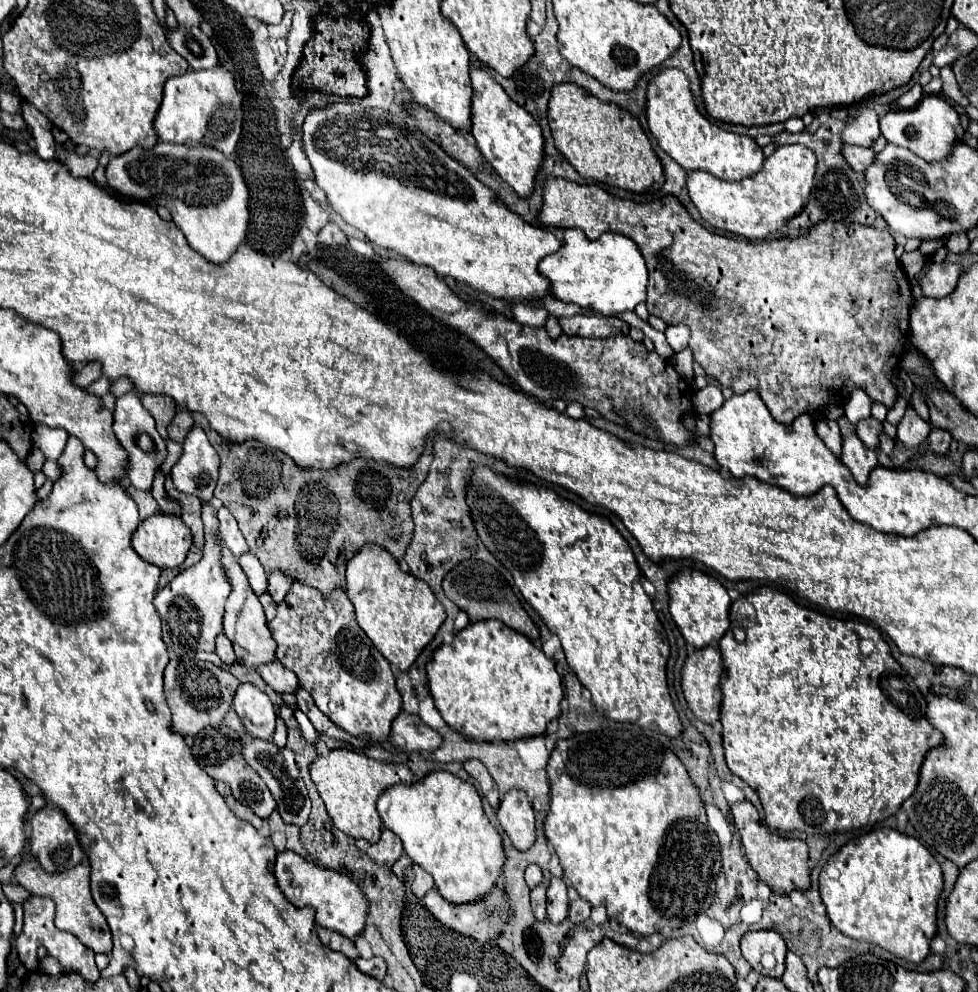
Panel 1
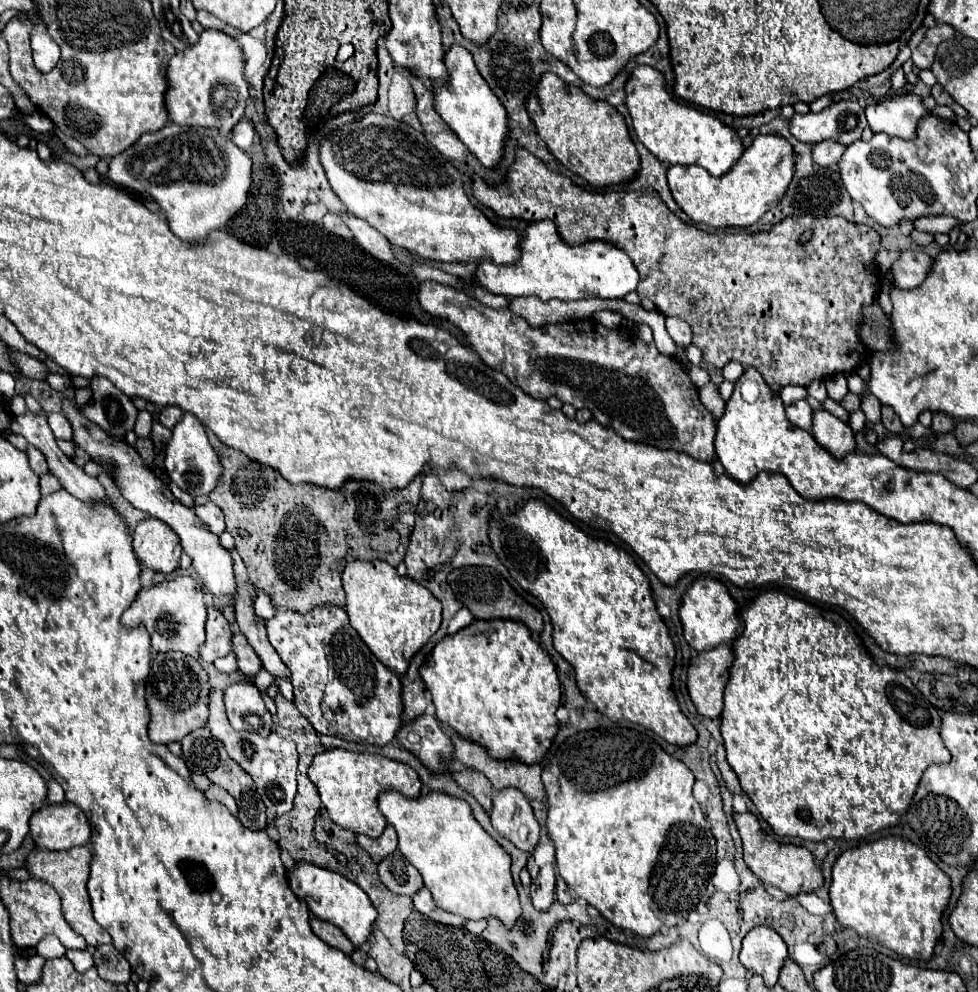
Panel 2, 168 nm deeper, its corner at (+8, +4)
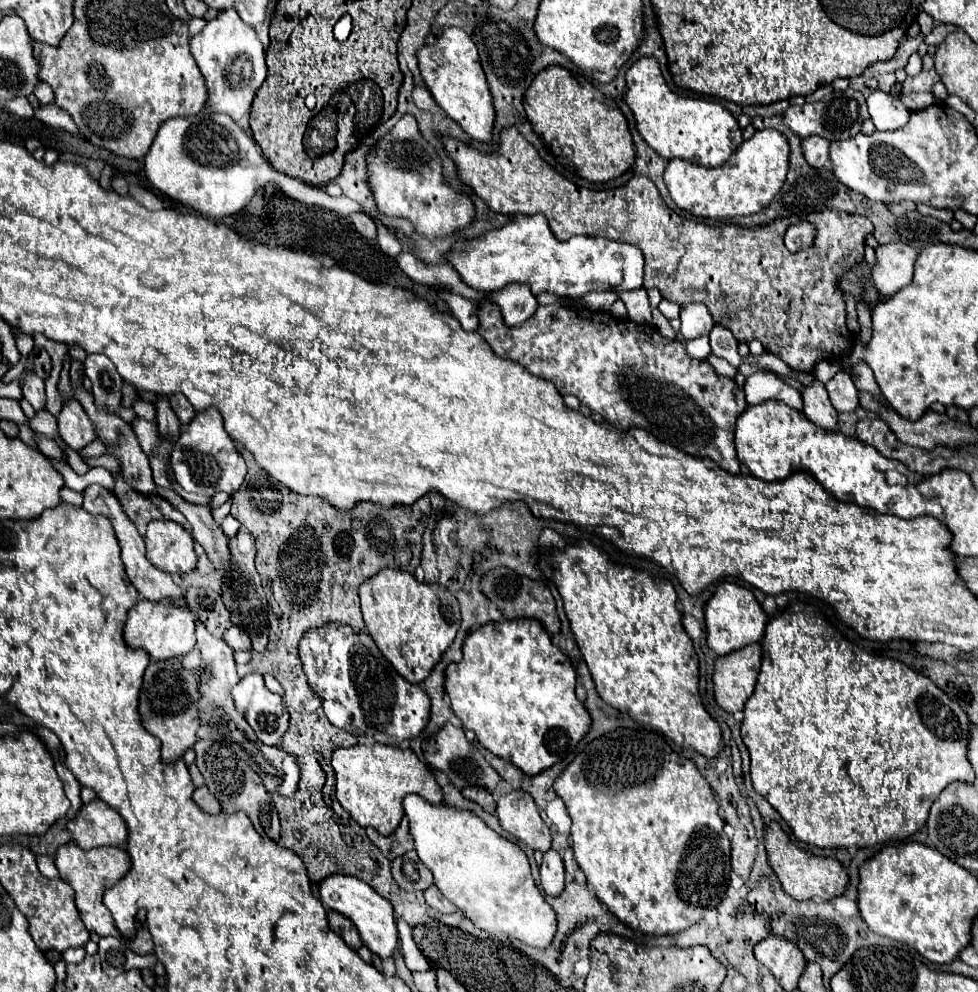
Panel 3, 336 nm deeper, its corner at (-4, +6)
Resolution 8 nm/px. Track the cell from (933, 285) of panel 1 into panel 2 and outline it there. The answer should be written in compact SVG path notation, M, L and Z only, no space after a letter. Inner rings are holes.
M902 251L900 259L892 265L894 283L902 289L916 289L932 269L932 257L922 251Z

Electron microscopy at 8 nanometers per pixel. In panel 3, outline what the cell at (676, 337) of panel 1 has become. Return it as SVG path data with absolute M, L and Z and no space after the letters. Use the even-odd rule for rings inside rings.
M690 303L684 305L680 311L680 321L682 321L682 335L686 339L694 339L700 335L708 335L710 329L714 327L714 319L710 311L702 303Z

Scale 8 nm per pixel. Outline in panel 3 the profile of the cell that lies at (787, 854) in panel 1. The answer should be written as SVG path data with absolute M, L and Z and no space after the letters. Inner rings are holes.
M776 821L766 825L764 843L766 843L766 851L768 851L768 861L778 875L782 889L796 901L812 901L812 899L830 901L834 897L840 897L846 891L848 873L840 865L840 861L836 861L832 857L816 857L816 855L810 855L808 851L796 847Z

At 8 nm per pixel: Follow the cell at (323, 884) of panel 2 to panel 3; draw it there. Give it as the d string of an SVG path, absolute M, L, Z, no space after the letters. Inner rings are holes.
M332 875L332 877L324 879L324 883L320 883L320 899L330 909L348 917L354 923L354 927L358 929L362 943L378 957L386 959L398 951L398 929L394 923L394 909L388 903L388 899L378 895L370 885L366 885L364 881L360 881L356 877Z

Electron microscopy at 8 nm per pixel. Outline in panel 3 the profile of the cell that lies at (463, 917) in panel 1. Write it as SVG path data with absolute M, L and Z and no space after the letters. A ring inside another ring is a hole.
M436 885L428 887L428 889L424 891L424 897L426 897L426 903L428 903L432 909L436 909L436 911L442 911L442 913L454 913L454 911L458 911L458 909L454 907L454 903L450 903L450 901L440 893L440 889L438 889Z

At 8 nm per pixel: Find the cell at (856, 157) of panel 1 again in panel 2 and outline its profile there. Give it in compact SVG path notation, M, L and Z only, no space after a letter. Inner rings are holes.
M820 141L814 145L812 149L812 157L814 161L820 165L820 167L828 167L828 169L834 169L844 153L844 145L836 143L836 141Z

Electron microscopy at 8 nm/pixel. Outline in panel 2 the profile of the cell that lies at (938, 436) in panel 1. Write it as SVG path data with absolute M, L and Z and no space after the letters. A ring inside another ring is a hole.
M934 413L932 417L932 427L930 427L936 435L942 435L942 433L952 433L954 429L954 421L946 415L946 413Z

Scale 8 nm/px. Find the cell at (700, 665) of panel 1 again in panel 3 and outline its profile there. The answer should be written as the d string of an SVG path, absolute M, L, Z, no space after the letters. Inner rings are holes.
M760 643L742 647L740 651L732 651L726 657L716 659L714 677L712 677L714 679L714 697L722 709L726 709L728 713L738 713L744 709L744 703L750 699L754 691L760 663L762 663L762 645Z

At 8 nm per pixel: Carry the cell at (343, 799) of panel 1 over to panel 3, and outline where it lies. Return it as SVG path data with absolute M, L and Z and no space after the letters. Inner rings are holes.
M354 745L338 747L332 753L332 767L336 771L336 799L360 821L362 827L374 827L382 835L392 835L402 819L402 801L406 795L416 793L432 805L442 803L442 789L432 771L416 757L414 751L400 751L392 745Z

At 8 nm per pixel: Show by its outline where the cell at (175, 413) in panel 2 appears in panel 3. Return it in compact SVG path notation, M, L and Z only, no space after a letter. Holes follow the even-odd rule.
M176 393L176 395L170 397L170 405L172 405L172 409L174 409L174 413L178 415L178 419L180 419L182 425L188 425L188 423L192 421L192 417L196 415L194 407L192 407L192 405L188 403L188 399L186 399L184 395L180 395L180 393Z

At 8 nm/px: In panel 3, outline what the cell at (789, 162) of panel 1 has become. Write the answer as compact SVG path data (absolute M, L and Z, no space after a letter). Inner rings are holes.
M762 129L748 141L740 143L740 147L728 157L728 163L722 163L720 167L708 169L682 159L668 161L664 183L672 201L696 217L726 219L736 215L754 215L762 211L772 201L772 195L776 195L784 185L788 173L788 151L788 141L784 141L780 131Z

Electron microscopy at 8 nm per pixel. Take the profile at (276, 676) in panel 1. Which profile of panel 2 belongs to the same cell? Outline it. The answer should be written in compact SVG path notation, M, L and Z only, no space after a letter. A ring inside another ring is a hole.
M234 625L232 627L234 639L232 639L232 651L238 657L238 669L250 677L256 677L256 673L262 669L262 661L256 655L256 651L250 647L250 643L246 641L244 633Z

